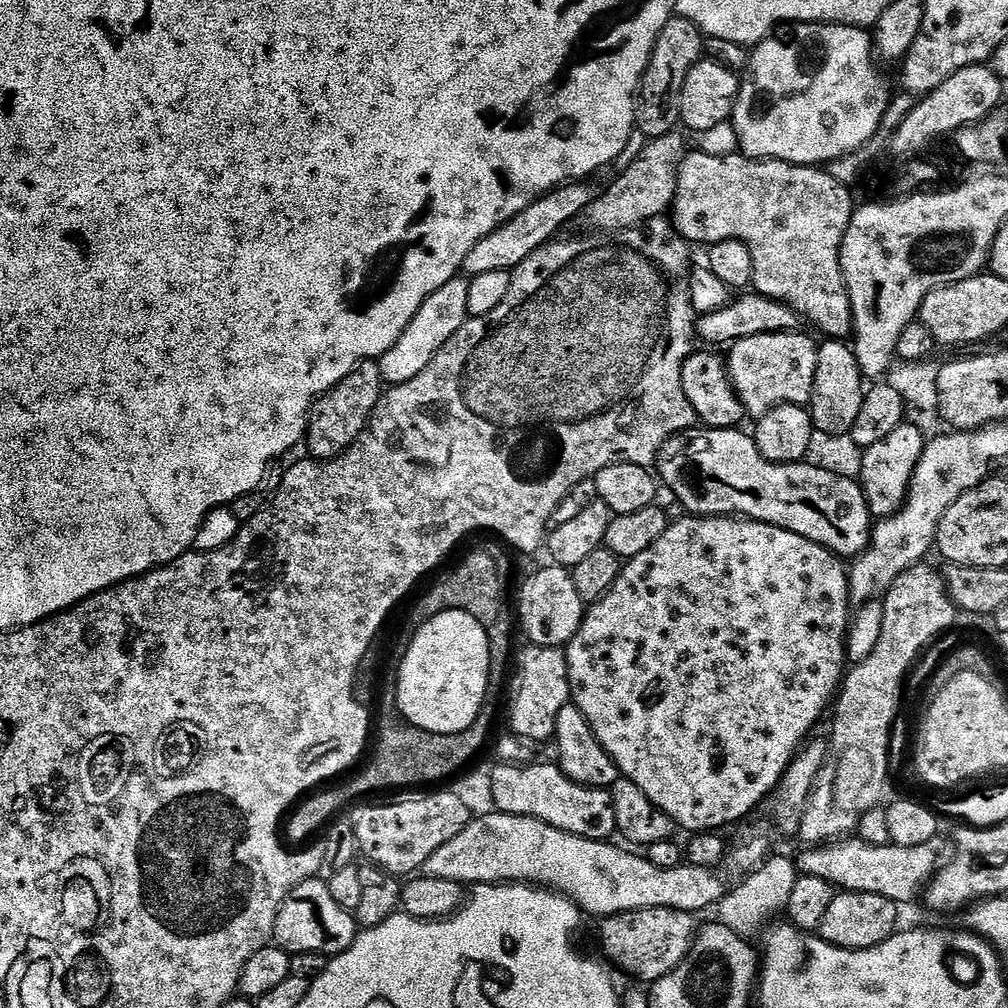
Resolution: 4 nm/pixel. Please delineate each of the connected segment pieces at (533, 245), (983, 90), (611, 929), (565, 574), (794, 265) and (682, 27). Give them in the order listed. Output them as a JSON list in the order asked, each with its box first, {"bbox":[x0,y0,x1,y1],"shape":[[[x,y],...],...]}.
[{"bbox":[462,182,594,278],"shape":[[[569,182],[553,188],[544,196],[536,197],[532,204],[526,206],[514,218],[510,218],[502,226],[498,226],[470,254],[466,254],[464,267],[462,269],[465,277],[471,278],[478,274],[486,274],[490,270],[502,270],[512,272],[519,264],[526,262],[530,254],[534,254],[544,244],[553,243],[561,235],[560,232],[572,219],[579,217],[587,208],[588,203],[594,199],[591,183],[588,182]]]},{"bbox":[891,64,1005,157],"shape":[[[975,64],[958,70],[958,74],[950,74],[946,82],[928,93],[919,102],[913,103],[912,111],[905,120],[900,121],[900,127],[892,134],[891,155],[919,157],[935,140],[943,136],[951,137],[961,128],[971,128],[986,117],[992,115],[1001,107],[1004,96],[1005,81],[988,64]]]},{"bbox":[600,908,698,982],"shape":[[[644,908],[641,912],[621,912],[619,916],[605,916],[600,928],[600,940],[604,943],[604,952],[624,972],[632,976],[641,976],[647,982],[661,980],[670,974],[690,954],[698,931],[697,917],[690,912],[679,912],[673,908]]]},{"bbox":[520,566,586,649],"shape":[[[547,566],[540,568],[520,588],[520,624],[528,635],[529,645],[537,644],[543,648],[563,649],[578,634],[578,630],[584,621],[586,606],[582,598],[578,598],[578,590],[574,586],[574,578],[571,571],[559,566]]]},{"bbox":[674,150,854,341],"shape":[[[692,150],[684,157],[682,166],[678,170],[678,186],[676,187],[676,202],[674,205],[674,213],[676,212],[674,227],[685,240],[693,245],[704,244],[703,246],[711,246],[718,242],[726,242],[727,240],[741,240],[754,258],[754,274],[752,275],[751,287],[755,291],[759,292],[761,296],[769,296],[775,300],[784,301],[789,308],[794,309],[799,317],[804,319],[805,316],[814,327],[821,328],[825,332],[823,334],[825,337],[847,341],[853,335],[852,303],[850,302],[848,287],[844,281],[844,271],[840,265],[840,251],[842,250],[842,242],[846,238],[846,230],[852,221],[852,213],[854,211],[852,192],[853,189],[849,185],[838,182],[838,178],[834,178],[827,170],[820,166],[787,164],[781,160],[752,160],[743,154],[715,157],[713,154],[706,154],[701,150]]]},{"bbox":[636,15,706,138],"shape":[[[673,15],[672,20],[666,22],[640,82],[636,105],[636,128],[639,135],[641,132],[644,138],[651,138],[677,131],[682,110],[682,85],[686,82],[686,74],[690,74],[705,52],[706,37],[697,24],[678,15]]]}]

